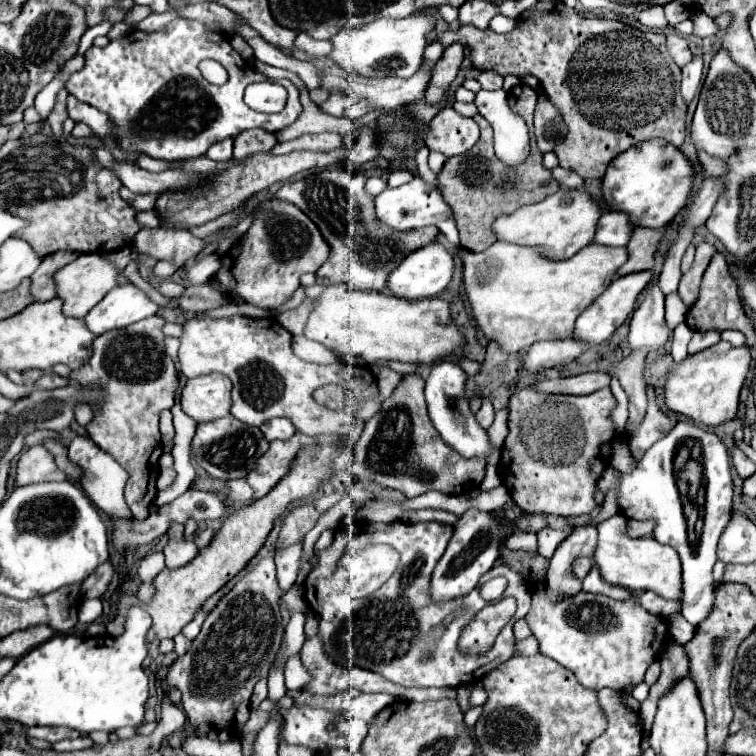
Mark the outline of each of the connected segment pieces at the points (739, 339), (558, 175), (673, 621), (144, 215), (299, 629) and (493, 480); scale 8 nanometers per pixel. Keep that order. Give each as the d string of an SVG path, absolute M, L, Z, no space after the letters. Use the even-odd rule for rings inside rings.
M725 330L721 332L721 340L727 341L734 347L745 345L745 336L737 330Z
M556 166L556 168L552 170L552 174L554 174L554 178L560 182L560 186L568 186L568 188L584 188L584 178L582 178L580 174L568 170L568 168Z
M674 614L674 616L668 618L668 630L670 630L672 638L678 640L678 644L686 644L686 642L692 640L692 636L694 636L692 624L688 624L688 622L684 620L684 616L680 616L680 614Z
M155 210L139 212L136 216L136 220L138 220L138 223L142 228L156 228L163 226L163 222Z
M298 610L292 612L292 618L286 626L286 658L290 654L296 654L300 650L300 646L304 644L304 622L306 622L306 612Z
M487 464L485 477L482 484L480 484L480 490L491 490L500 486L502 483L497 466Z

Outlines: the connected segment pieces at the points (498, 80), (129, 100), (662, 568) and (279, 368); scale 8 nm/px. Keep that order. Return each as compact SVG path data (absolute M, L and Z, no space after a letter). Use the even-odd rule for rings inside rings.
M482 72L476 80L480 82L480 86L484 90L498 90L498 88L502 88L502 76L496 74L496 72Z
M176 18L170 24L166 24L162 30L152 32L152 34L140 32L140 30L130 30L126 36L122 36L120 40L112 40L104 48L96 48L96 46L88 48L84 56L86 56L84 68L70 76L66 90L70 94L74 94L80 102L86 102L86 104L98 108L100 112L108 114L114 120L114 124L118 126L116 138L118 138L118 144L122 144L122 148L138 150L152 158L188 160L188 158L206 154L206 150L214 142L220 142L226 138L236 138L244 130L262 128L266 132L278 132L278 130L286 128L288 124L292 124L302 110L300 100L298 100L298 90L290 80L280 80L280 84L288 90L288 104L282 112L262 114L262 112L254 112L252 108L248 108L248 104L242 98L244 88L252 82L268 80L268 76L250 68L250 64L230 46L230 42L224 34L206 32L198 20ZM204 58L218 60L226 68L230 78L224 86L214 86L200 76L198 62Z
M616 514L598 524L598 546L596 546L596 562L600 566L600 574L608 584L622 586L630 592L652 590L666 600L680 602L682 600L682 568L680 558L672 546L664 546L654 538L628 538L624 536L626 518Z
M192 318L184 322L184 334L180 336L180 364L184 376L198 376L218 372L232 380L232 408L230 414L244 424L260 426L272 418L288 416L292 424L308 434L330 434L330 436L348 436L350 442L360 438L362 420L346 412L332 412L320 408L312 392L324 384L340 384L352 396L370 398L376 392L376 378L368 366L348 364L338 360L334 364L312 364L300 360L292 350L292 334L284 330L274 318Z

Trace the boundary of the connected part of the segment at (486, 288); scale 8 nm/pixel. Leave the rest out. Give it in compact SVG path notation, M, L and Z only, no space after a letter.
M494 242L488 250L476 254L460 250L462 266L464 266L464 290L472 304L474 318L488 340L500 342L506 352L526 350L538 340L564 340L574 332L576 318L610 286L618 268L628 260L628 248L612 248L604 244L588 244L584 250L574 254L568 260L550 260L542 252L542 248L526 248L508 242Z

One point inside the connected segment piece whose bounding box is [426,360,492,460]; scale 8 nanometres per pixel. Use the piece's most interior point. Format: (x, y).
(449, 410)

